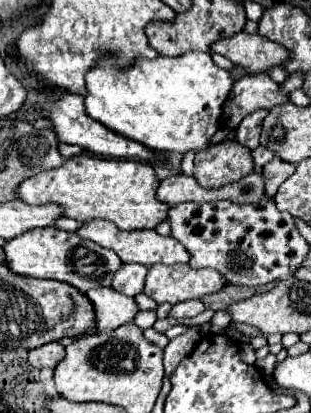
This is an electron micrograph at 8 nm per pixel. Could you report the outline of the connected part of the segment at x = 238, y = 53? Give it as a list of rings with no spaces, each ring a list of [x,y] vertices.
[[[245,31],[213,43],[211,51],[225,55],[233,65],[243,67],[247,73],[267,73],[271,67],[283,65],[289,59],[289,51],[283,45]]]

